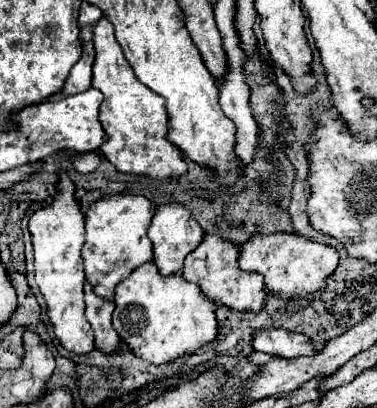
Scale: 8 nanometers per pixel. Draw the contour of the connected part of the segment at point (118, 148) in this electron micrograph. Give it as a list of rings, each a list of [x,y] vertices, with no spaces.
[[[99,19],[93,31],[95,45],[95,65],[93,65],[93,87],[103,93],[99,121],[109,135],[109,139],[101,145],[101,153],[109,163],[115,165],[121,173],[145,175],[151,179],[169,179],[181,177],[187,171],[187,163],[183,161],[179,149],[167,141],[167,111],[165,99],[145,87],[131,73],[127,65],[121,45],[113,35],[113,25],[109,21]]]

